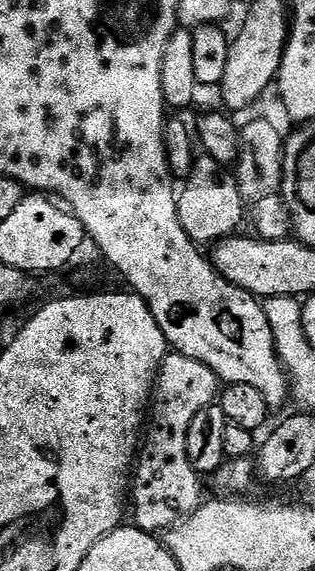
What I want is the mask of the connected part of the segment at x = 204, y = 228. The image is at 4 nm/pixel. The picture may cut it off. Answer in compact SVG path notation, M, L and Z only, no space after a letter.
M205 154L199 155L194 161L192 174L185 177L183 186L177 193L178 217L180 226L199 246L213 246L228 236L239 231L242 224L242 207L244 201L242 192L238 188L238 178L233 171L227 170L223 165Z

